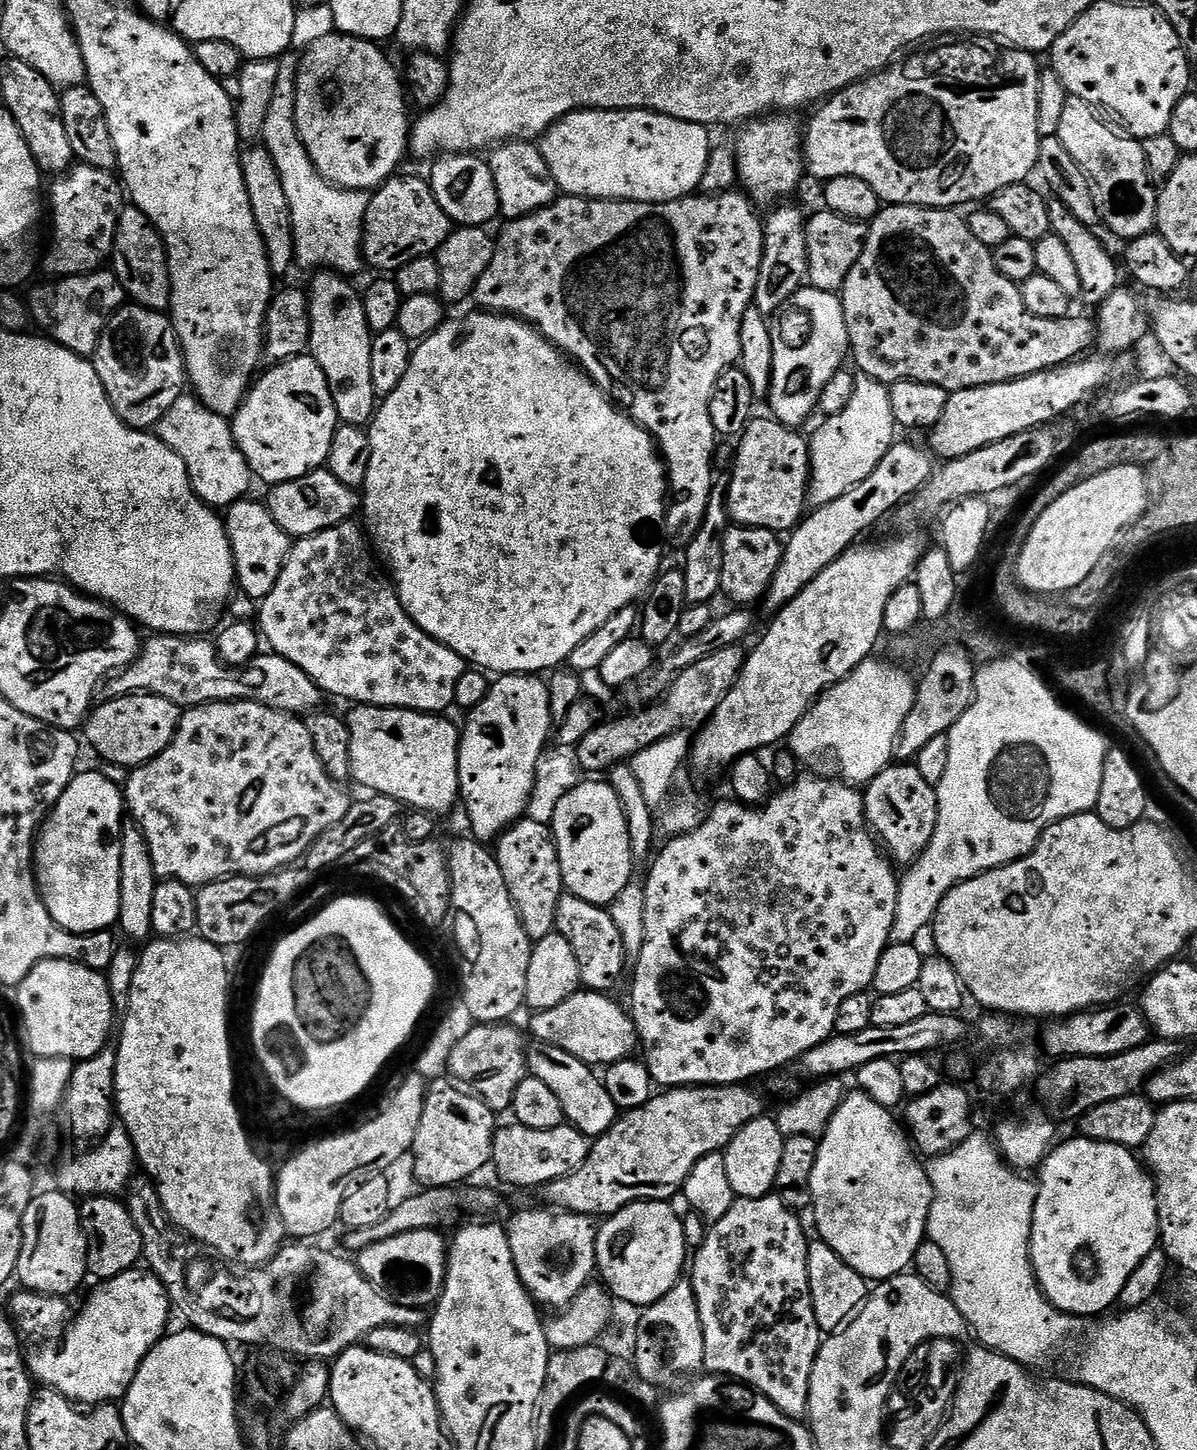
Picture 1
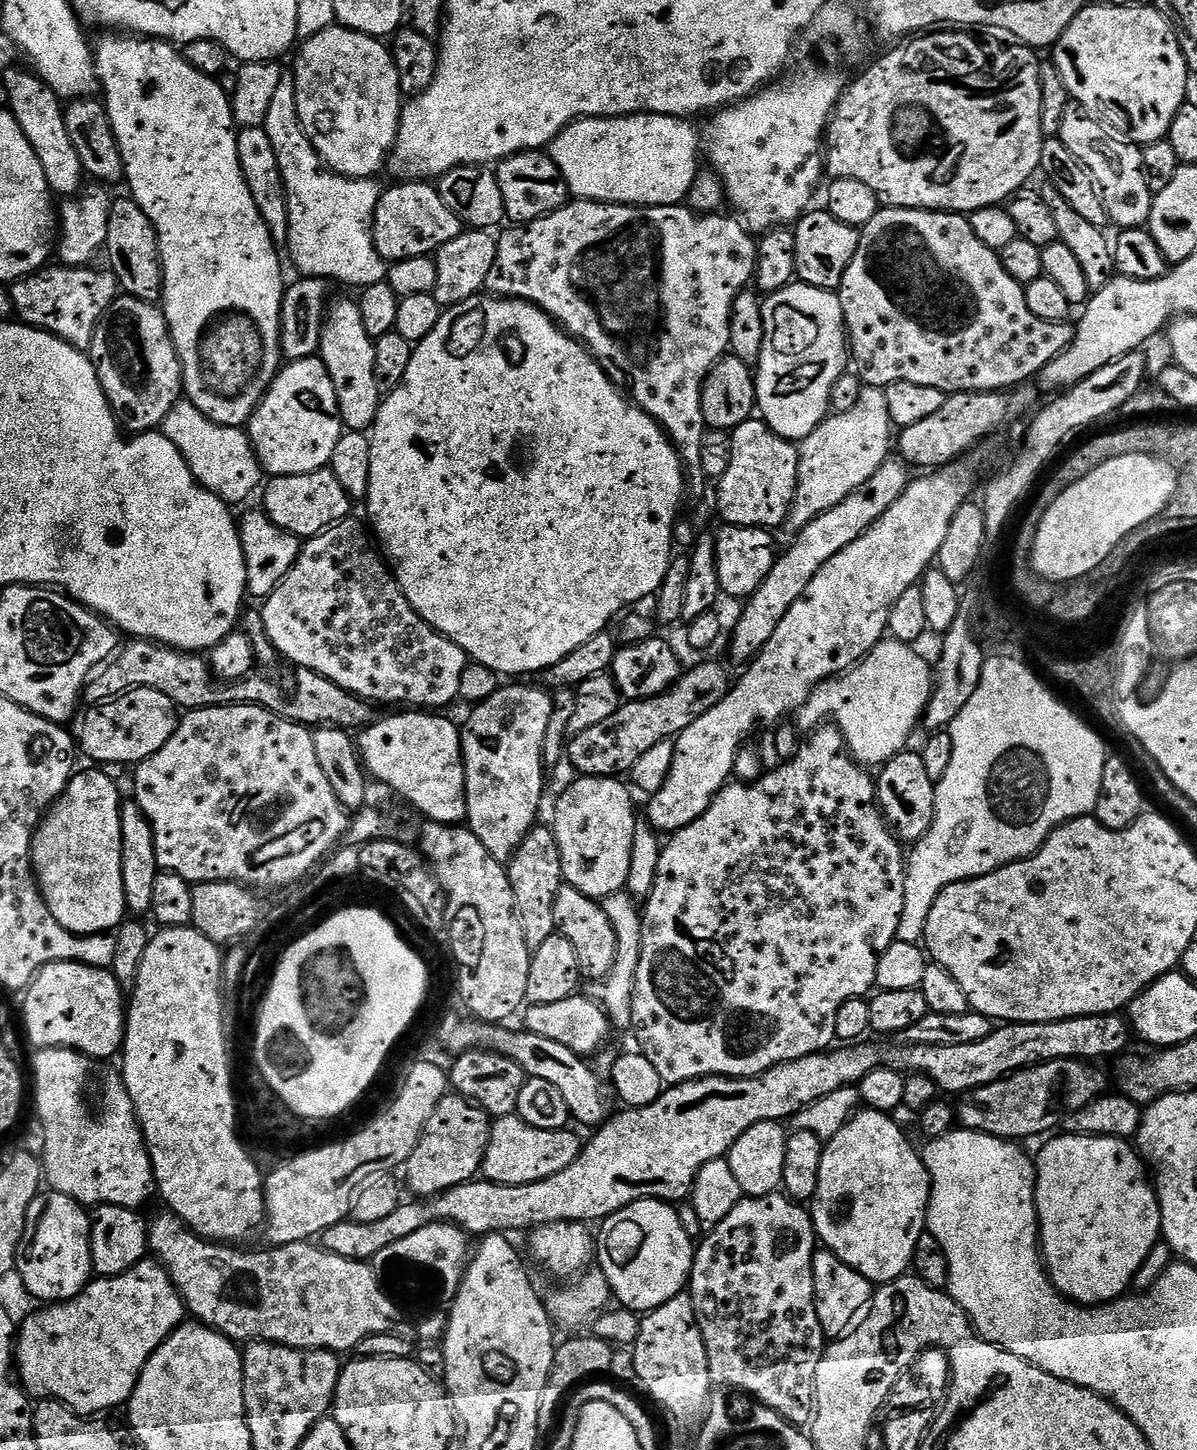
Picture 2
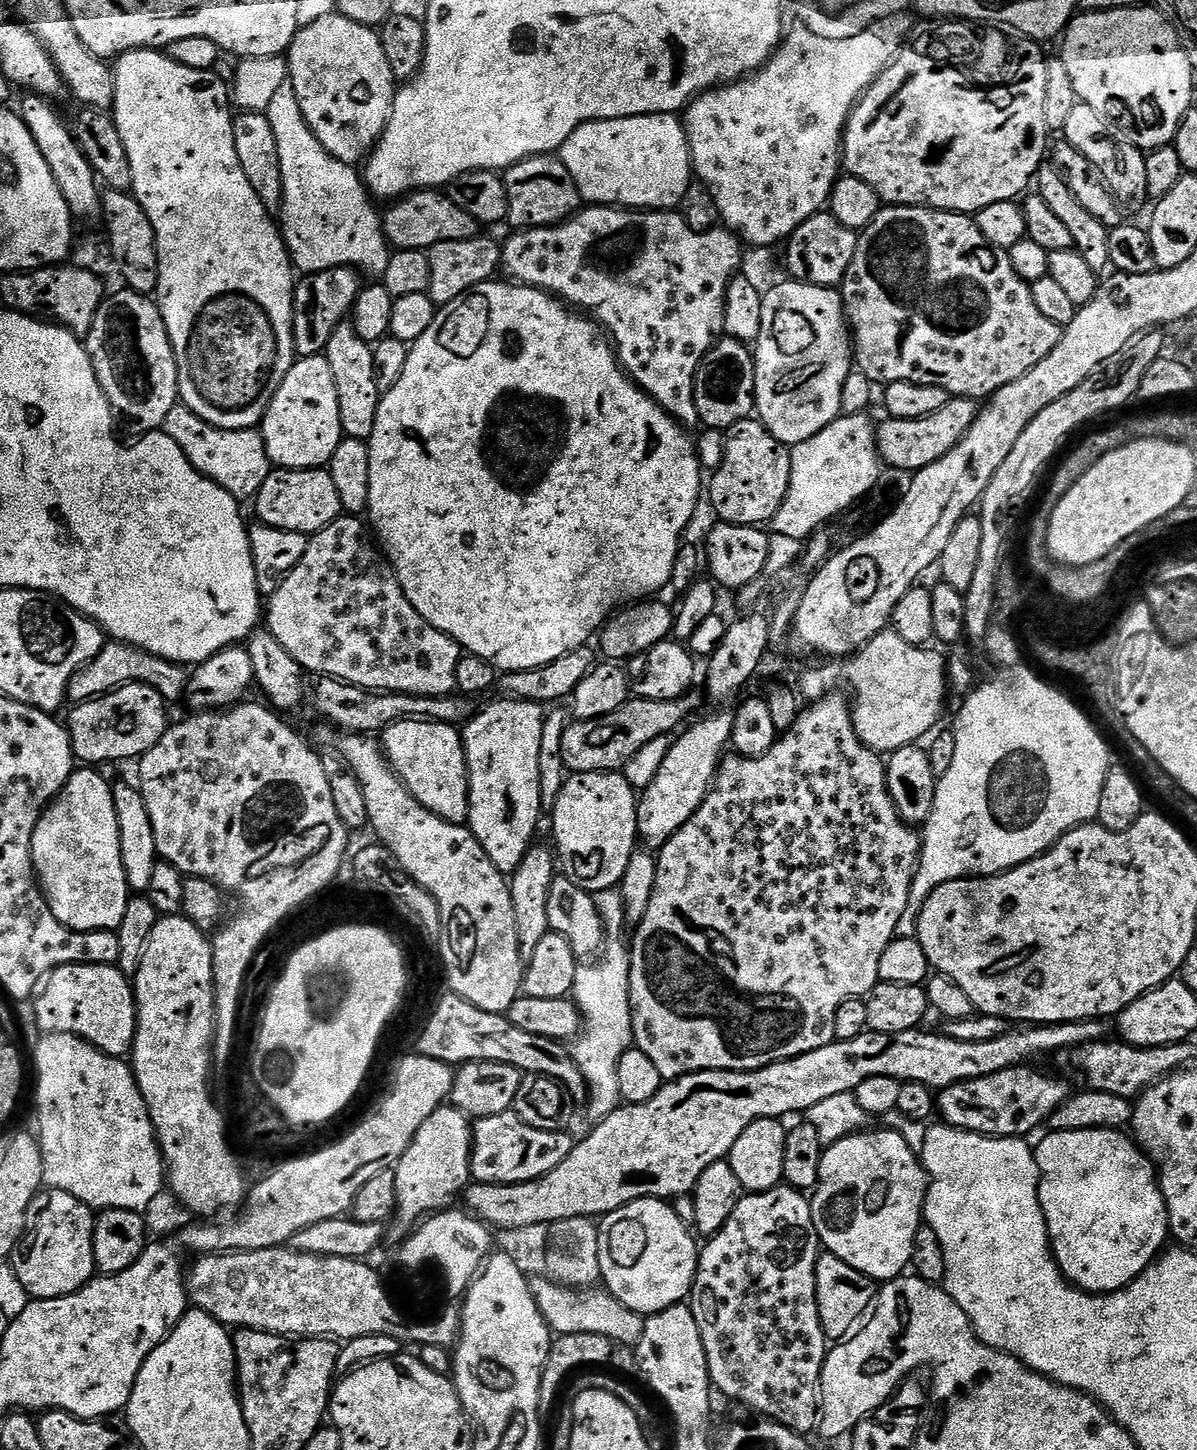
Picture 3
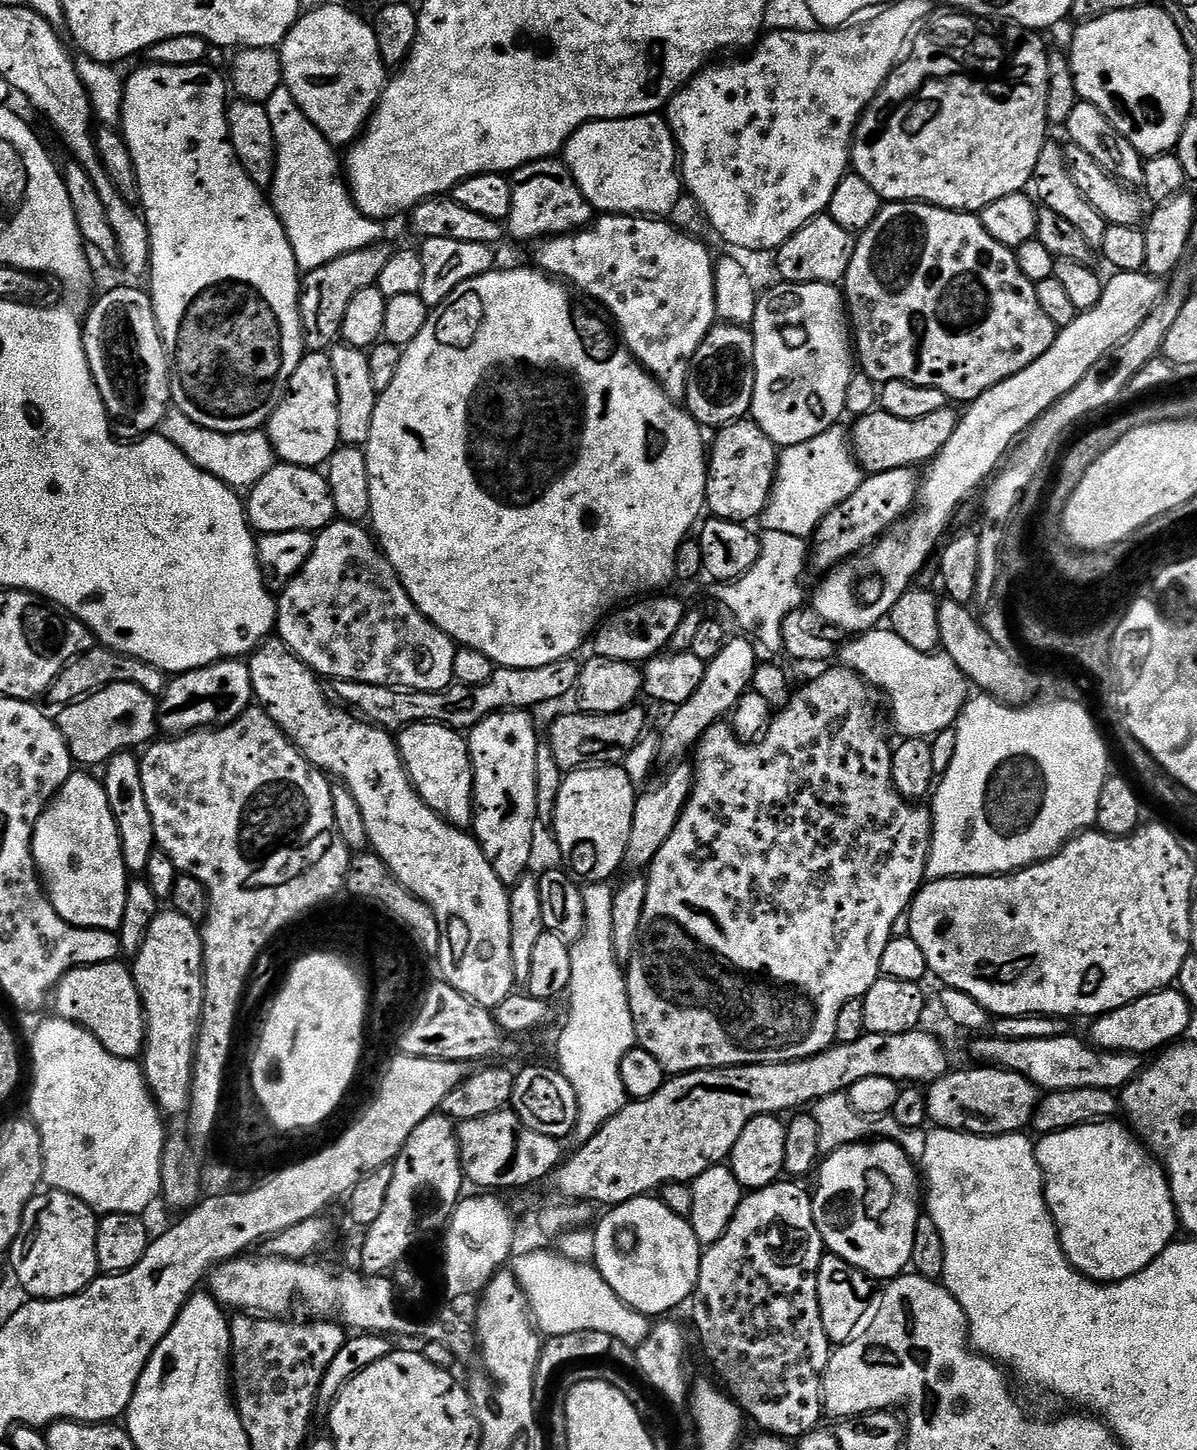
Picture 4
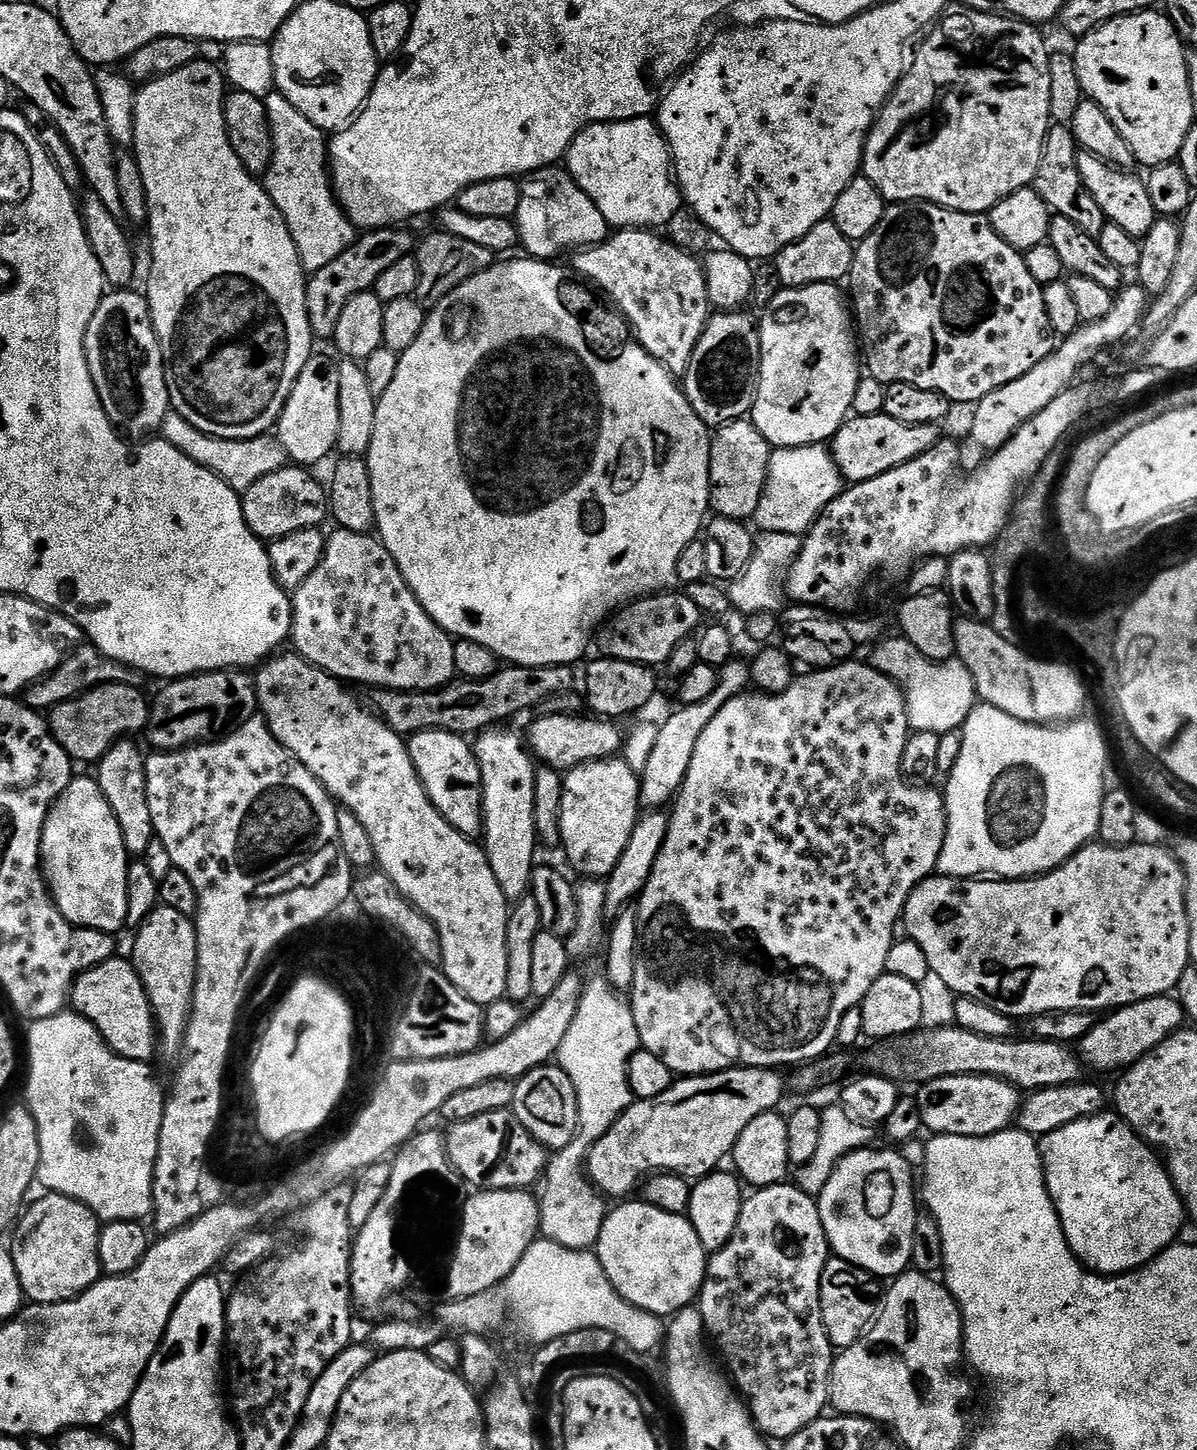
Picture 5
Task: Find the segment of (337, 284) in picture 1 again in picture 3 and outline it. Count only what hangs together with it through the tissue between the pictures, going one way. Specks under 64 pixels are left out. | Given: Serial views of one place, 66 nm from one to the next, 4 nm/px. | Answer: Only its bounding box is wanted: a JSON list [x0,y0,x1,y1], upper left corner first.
[326,323,382,440]

